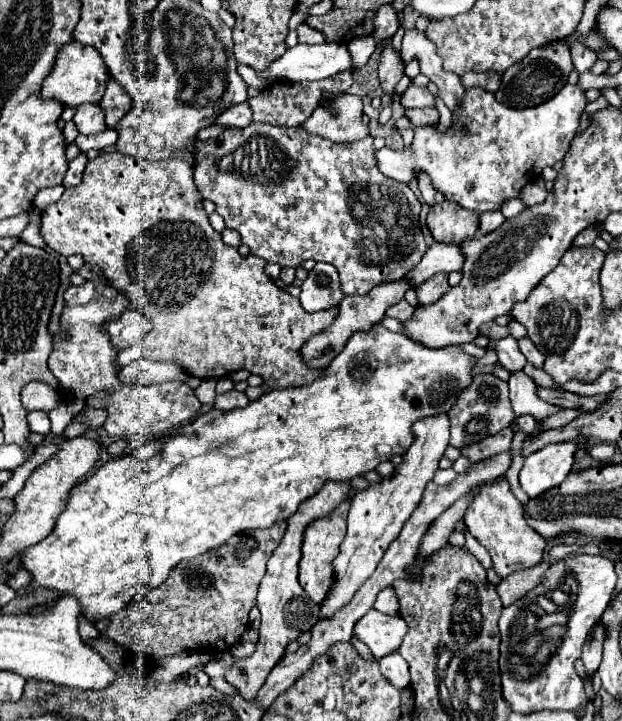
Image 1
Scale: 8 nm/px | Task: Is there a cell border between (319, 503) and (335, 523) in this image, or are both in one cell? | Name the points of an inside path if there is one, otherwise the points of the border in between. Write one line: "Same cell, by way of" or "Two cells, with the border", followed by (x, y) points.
Two cells, with the border (312, 599), (305, 593), (298, 580), (305, 531), (313, 521), (330, 515), (341, 503), (349, 500)

